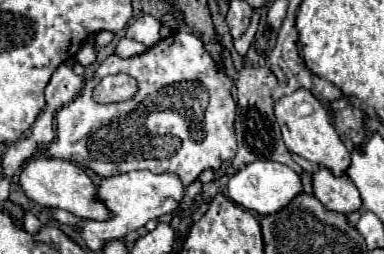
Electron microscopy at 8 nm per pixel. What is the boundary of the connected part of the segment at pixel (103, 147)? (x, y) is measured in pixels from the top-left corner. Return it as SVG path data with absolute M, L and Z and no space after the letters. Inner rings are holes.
M173 32L171 36L167 36L165 40L161 40L159 44L155 44L153 48L149 48L145 54L139 54L139 56L133 56L133 58L125 58L125 60L123 60L123 58L117 58L117 56L111 54L105 62L101 62L99 68L95 70L93 78L87 80L87 82L83 84L83 90L79 92L79 96L73 98L73 102L69 102L69 104L65 104L63 108L57 110L57 114L55 114L57 142L51 144L46 150L36 152L33 156L43 154L43 156L51 156L51 158L69 160L69 162L79 164L81 168L89 168L89 170L93 170L95 174L99 174L99 176L103 176L103 178L117 176L117 174L125 174L125 172L133 172L133 170L149 170L149 172L157 172L157 174L165 174L165 172L169 172L169 174L179 176L181 182L183 182L185 186L189 186L189 184L191 184L191 182L193 182L203 170L213 170L213 172L217 172L217 170L221 168L223 162L233 160L233 156L237 154L237 142L235 142L233 120L235 120L235 102L233 102L233 96L231 96L231 80L229 80L225 68L219 70L219 64L217 64L217 62L213 60L213 56L207 52L207 48L205 48L205 44L203 44L203 40L201 40L199 36L189 34L189 32ZM119 72L125 72L125 74L133 76L133 78L139 82L139 92L137 92L137 96L131 98L129 102L121 104L121 106L119 106L119 104L105 104L105 106L103 106L103 104L95 104L93 98L91 98L91 94L93 94L93 88L99 84L99 80L105 78L105 76L109 76L109 74L119 74Z

